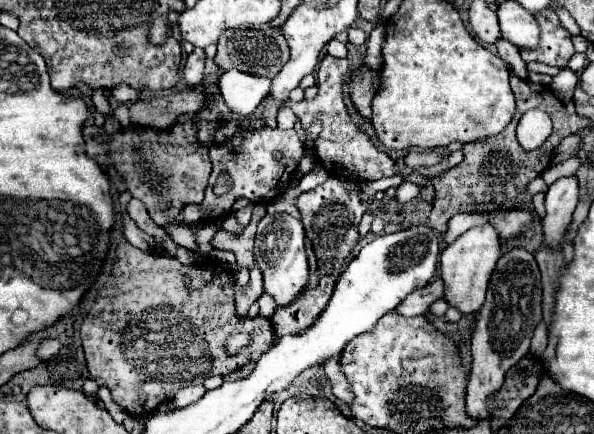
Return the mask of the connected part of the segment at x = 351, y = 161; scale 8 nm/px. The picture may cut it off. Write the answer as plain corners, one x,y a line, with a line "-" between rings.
326,55
318,67
318,95
314,99
302,99
298,103
282,103
282,107
278,107
278,111
282,111
284,107
292,109
298,117
298,121
302,123
302,129
308,129
314,121
322,123
322,133
318,135
318,139
314,141
312,149
320,161
320,165
324,163
324,169
340,179
350,179
350,181
376,181
382,177
392,177
398,175
400,169
396,165
394,159
390,159
384,151
380,151
372,139
362,133
358,129
358,125
350,119
348,109
344,107
344,87
350,81
350,75
354,75
356,71
356,63
350,59
336,59
332,55

